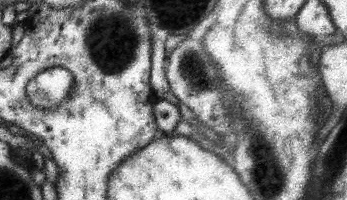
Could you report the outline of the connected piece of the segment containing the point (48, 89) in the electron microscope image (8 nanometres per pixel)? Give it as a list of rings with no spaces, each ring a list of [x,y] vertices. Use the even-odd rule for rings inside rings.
[[[52,67],[34,75],[26,85],[30,104],[38,108],[54,108],[66,100],[74,81],[66,68]]]

